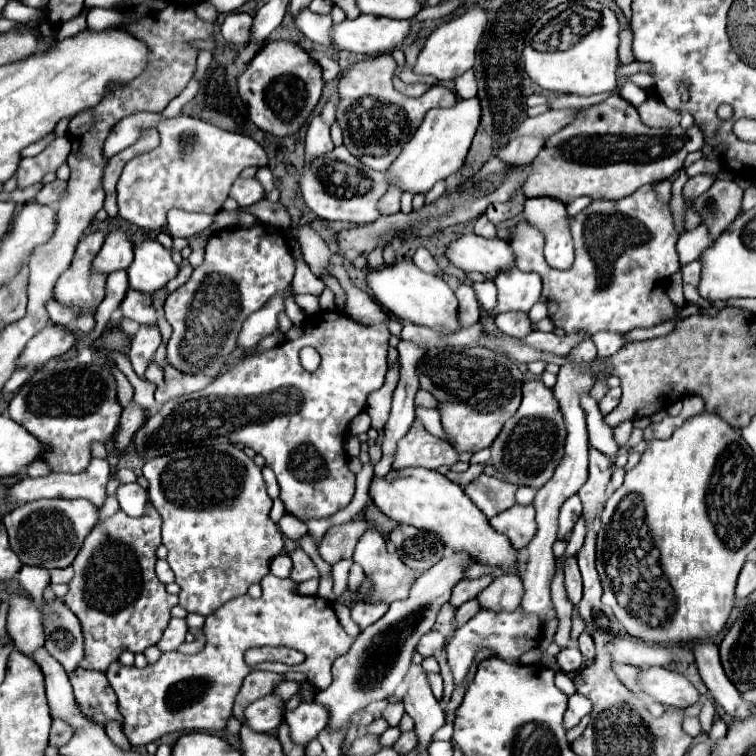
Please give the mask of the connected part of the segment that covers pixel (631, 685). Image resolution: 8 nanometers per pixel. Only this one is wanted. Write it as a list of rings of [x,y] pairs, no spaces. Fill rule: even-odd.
[[[613,664],[613,672],[617,674],[617,678],[619,678],[631,692],[639,692],[639,690],[637,690],[637,668],[635,668],[635,666]]]

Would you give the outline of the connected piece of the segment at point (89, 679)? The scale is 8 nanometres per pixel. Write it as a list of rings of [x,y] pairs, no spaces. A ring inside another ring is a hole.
[[[77,668],[69,674],[69,680],[75,702],[85,718],[103,728],[107,722],[117,722],[123,726],[123,718],[117,710],[117,696],[103,672]]]

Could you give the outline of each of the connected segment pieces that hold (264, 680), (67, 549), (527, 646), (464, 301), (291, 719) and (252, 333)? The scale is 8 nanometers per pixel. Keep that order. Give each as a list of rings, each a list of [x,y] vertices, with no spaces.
[[[251,672],[245,680],[243,680],[243,686],[235,698],[235,706],[233,706],[233,714],[243,722],[243,710],[269,694],[269,690],[273,690],[279,682],[283,680],[281,674],[275,674],[275,672]]]
[[[37,500],[17,506],[13,512],[5,514],[3,524],[9,532],[9,542],[13,552],[23,564],[41,568],[67,568],[79,554],[85,536],[93,530],[99,520],[99,508],[89,500]]]
[[[521,608],[515,612],[493,612],[493,610],[479,610],[467,624],[455,630],[453,638],[447,642],[445,652],[447,652],[447,662],[451,666],[453,678],[455,678],[455,688],[461,688],[465,684],[465,676],[469,674],[469,668],[475,660],[475,654],[483,648],[489,648],[495,652],[497,658],[515,664],[521,654],[527,650],[533,650],[541,642],[541,622],[537,622],[537,616],[531,614],[521,614]]]
[[[461,282],[461,286],[455,290],[455,296],[459,300],[459,314],[461,314],[463,328],[467,328],[471,326],[471,322],[477,322],[477,318],[481,318],[481,310],[479,310],[475,292],[471,290],[467,282]]]
[[[315,700],[301,702],[293,712],[285,712],[285,720],[291,726],[293,742],[305,746],[329,724],[329,710]]]
[[[291,292],[273,296],[261,310],[253,312],[253,314],[243,322],[243,328],[241,328],[239,338],[237,338],[237,348],[243,348],[245,352],[251,352],[251,350],[259,344],[261,338],[269,336],[269,334],[277,328],[277,324],[279,324],[277,316],[279,316],[279,312],[285,308],[285,306],[283,306],[283,300],[285,300],[289,294],[291,294]]]

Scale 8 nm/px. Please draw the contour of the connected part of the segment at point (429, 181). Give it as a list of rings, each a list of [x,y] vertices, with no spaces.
[[[477,98],[459,100],[457,106],[449,110],[439,110],[439,108],[429,110],[423,124],[417,128],[413,138],[405,144],[403,152],[387,168],[385,174],[387,184],[397,186],[401,192],[427,194],[435,186],[435,182],[445,180],[447,176],[451,176],[463,166],[473,134],[479,126],[479,120],[481,120],[481,106]]]

